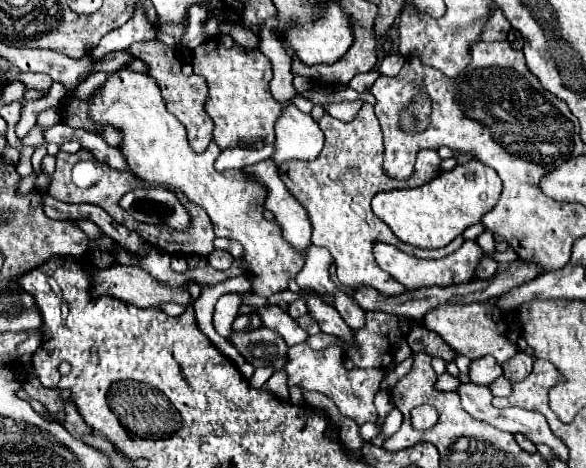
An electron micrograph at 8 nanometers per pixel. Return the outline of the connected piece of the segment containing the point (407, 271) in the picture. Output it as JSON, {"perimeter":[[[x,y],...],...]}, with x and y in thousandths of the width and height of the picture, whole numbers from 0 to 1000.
{"perimeter":[[[794,515],[787,532],[780,532],[776,541],[770,541],[763,549],[753,549],[753,553],[715,553],[715,549],[695,545],[695,541],[681,536],[677,528],[660,524],[660,519],[643,519],[637,528],[637,541],[640,541],[643,566],[654,579],[660,579],[671,596],[688,605],[698,622],[718,618],[718,613],[739,613],[739,609],[763,613],[763,609],[776,609],[776,605],[797,605],[811,592],[811,575],[821,562],[821,553],[828,549],[828,541],[814,524],[814,515]]]}

